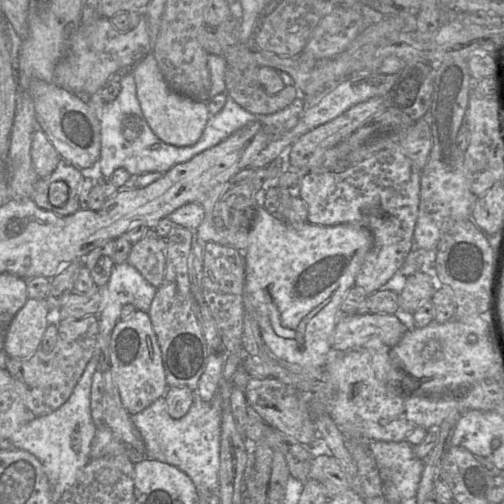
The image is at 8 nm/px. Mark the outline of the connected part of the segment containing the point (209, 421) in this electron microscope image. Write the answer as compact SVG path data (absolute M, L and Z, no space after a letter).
M216 393L210 402L203 401L198 395L189 411L180 419L174 419L168 414L168 406L165 396L158 398L143 411L131 416L133 424L140 432L144 443L144 458L161 461L173 465L185 472L193 481L200 501L201 496L209 496L218 492L220 469L220 436L221 436L221 401Z

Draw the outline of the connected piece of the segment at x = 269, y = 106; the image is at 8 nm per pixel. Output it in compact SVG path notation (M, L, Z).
M227 65L227 96L255 115L274 114L292 104L299 95L297 87L289 85L277 94L268 94L259 81L259 69L257 66L238 68Z

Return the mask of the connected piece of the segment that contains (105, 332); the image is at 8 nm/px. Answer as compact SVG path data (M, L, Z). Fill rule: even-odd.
M127 261L114 265L108 283L102 288L102 300L97 319L98 337L111 340L112 331L120 320L121 309L132 304L137 310L148 313L156 288Z

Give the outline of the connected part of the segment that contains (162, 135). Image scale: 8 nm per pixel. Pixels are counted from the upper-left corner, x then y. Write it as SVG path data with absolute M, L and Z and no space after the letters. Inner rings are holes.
M152 52L134 66L132 73L142 114L153 133L166 144L177 147L194 145L211 116L208 102L191 100L172 91L165 82Z

